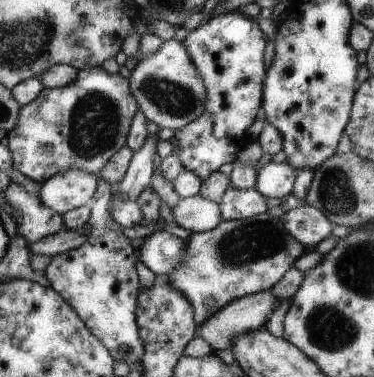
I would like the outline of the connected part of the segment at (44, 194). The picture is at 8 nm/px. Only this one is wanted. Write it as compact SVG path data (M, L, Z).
M66 169L42 183L39 194L47 207L64 214L93 197L98 179L99 175L86 170Z

